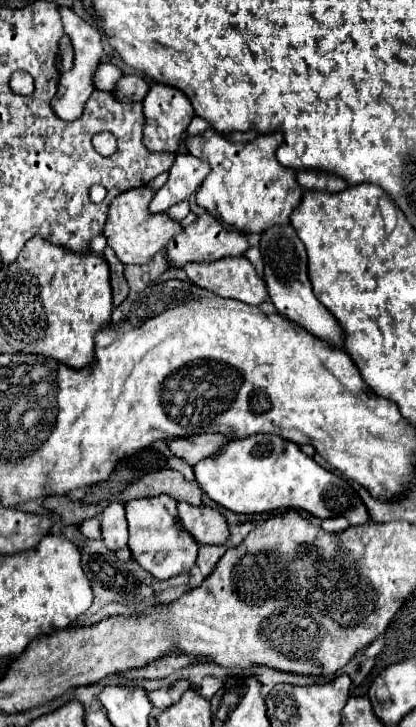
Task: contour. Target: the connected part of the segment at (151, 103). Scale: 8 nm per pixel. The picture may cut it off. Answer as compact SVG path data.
M151 83L151 91L147 93L143 101L143 115L145 115L145 127L143 127L143 145L149 147L153 153L177 153L179 145L183 141L183 135L187 131L187 125L191 123L195 111L191 109L191 103L179 89L167 87L161 83Z

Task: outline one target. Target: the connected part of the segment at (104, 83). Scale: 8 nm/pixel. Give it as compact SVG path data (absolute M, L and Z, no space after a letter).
M99 63L97 71L95 71L95 77L93 77L93 85L95 85L95 89L99 89L99 91L111 91L113 85L115 85L115 81L117 81L121 75L123 75L123 73L121 73L115 65L111 65L111 63Z

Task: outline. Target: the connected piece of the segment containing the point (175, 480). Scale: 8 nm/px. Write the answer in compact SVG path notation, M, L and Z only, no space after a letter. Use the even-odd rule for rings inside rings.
M159 469L137 481L137 497L155 497L167 493L175 501L187 501L191 505L201 505L201 489L187 481L179 471Z

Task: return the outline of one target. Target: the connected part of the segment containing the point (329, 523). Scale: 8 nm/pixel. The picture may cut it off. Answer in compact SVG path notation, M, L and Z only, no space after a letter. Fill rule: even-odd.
M331 517L331 519L325 519L325 521L321 523L321 527L323 527L325 531L329 531L329 533L339 533L339 531L347 529L349 525L347 525L347 519L345 519L345 517Z

